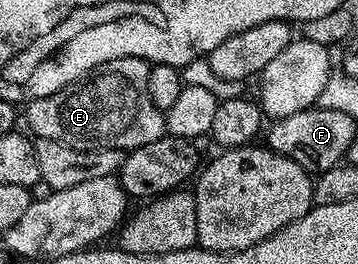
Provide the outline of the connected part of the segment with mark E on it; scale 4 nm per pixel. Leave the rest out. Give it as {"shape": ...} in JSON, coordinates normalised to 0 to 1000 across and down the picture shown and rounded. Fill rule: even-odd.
{"shape":[[[374,216],[296,231],[265,254],[254,284],[162,337],[162,352],[87,375],[73,398],[75,492],[101,527],[173,534],[173,549],[243,572],[318,564],[355,580],[441,534],[464,504],[464,436],[419,383],[408,345],[416,250],[402,223]]]}

